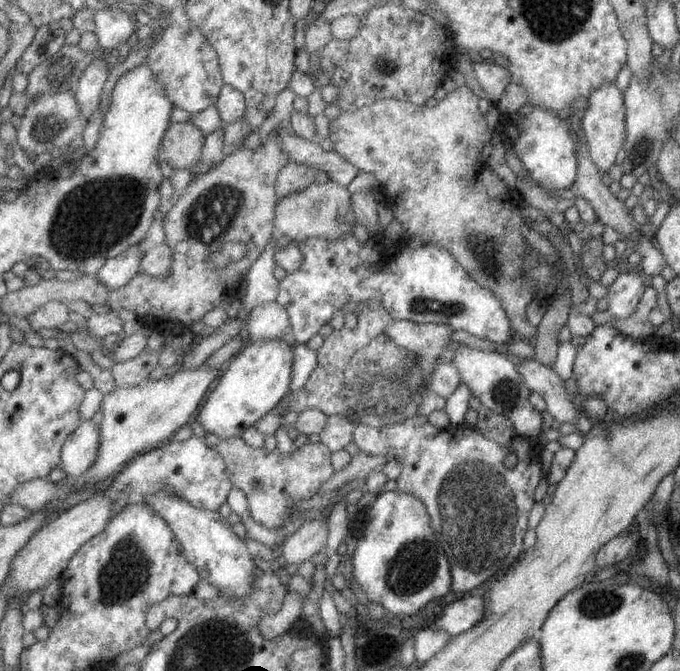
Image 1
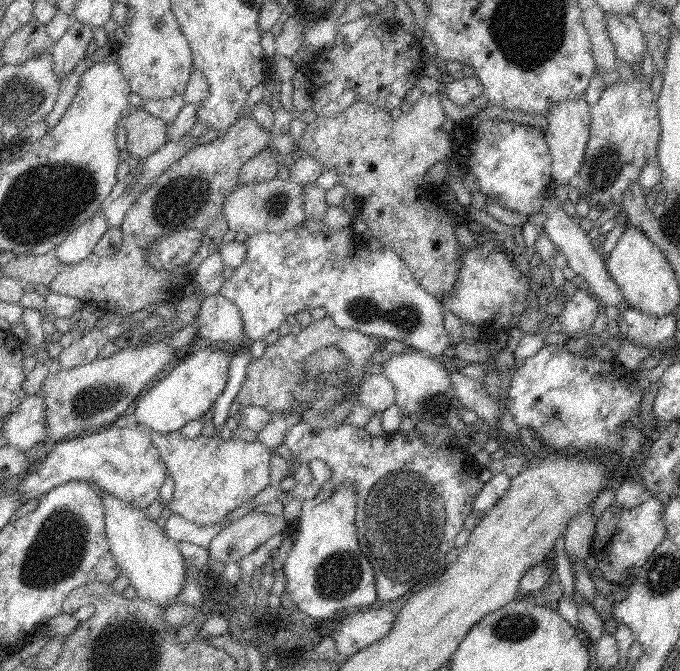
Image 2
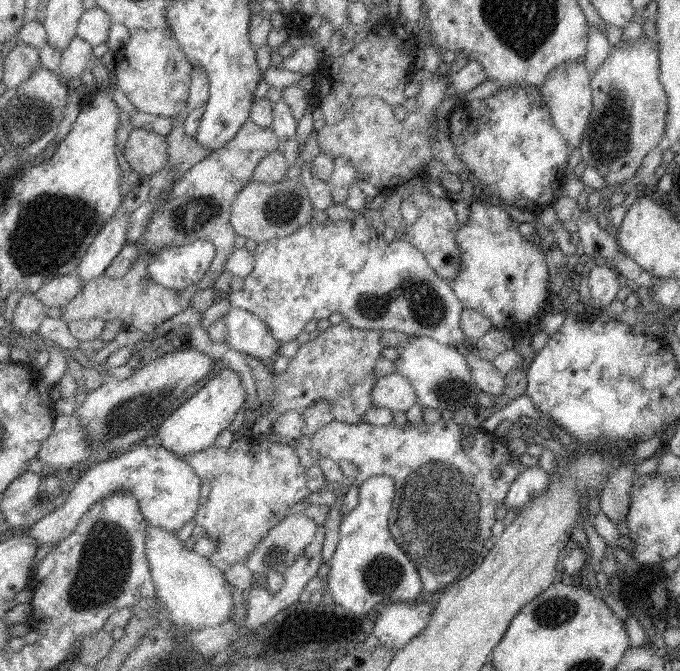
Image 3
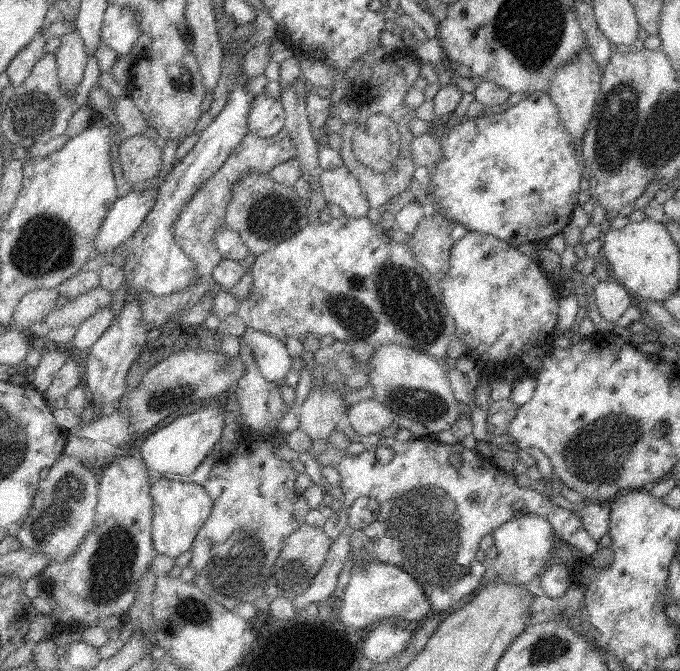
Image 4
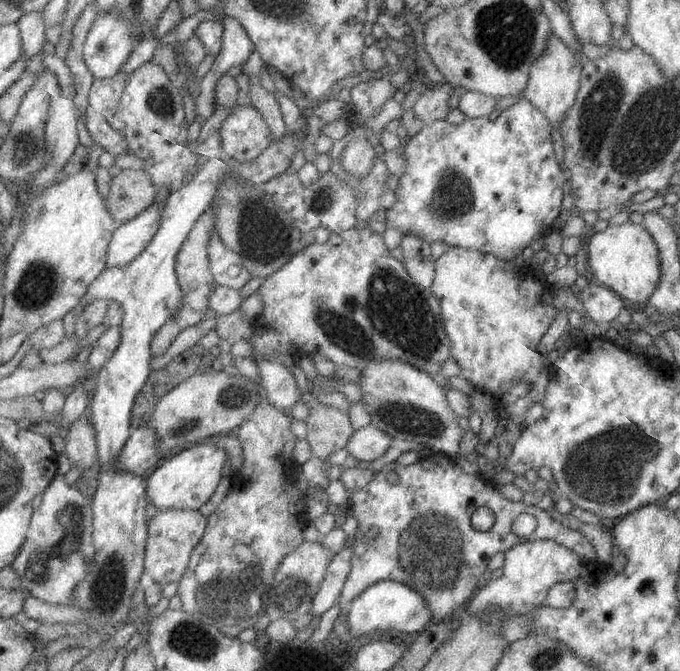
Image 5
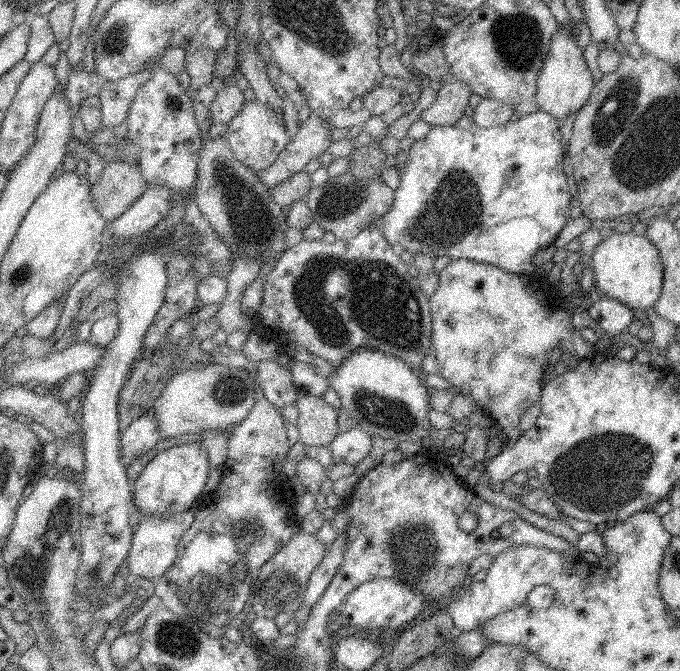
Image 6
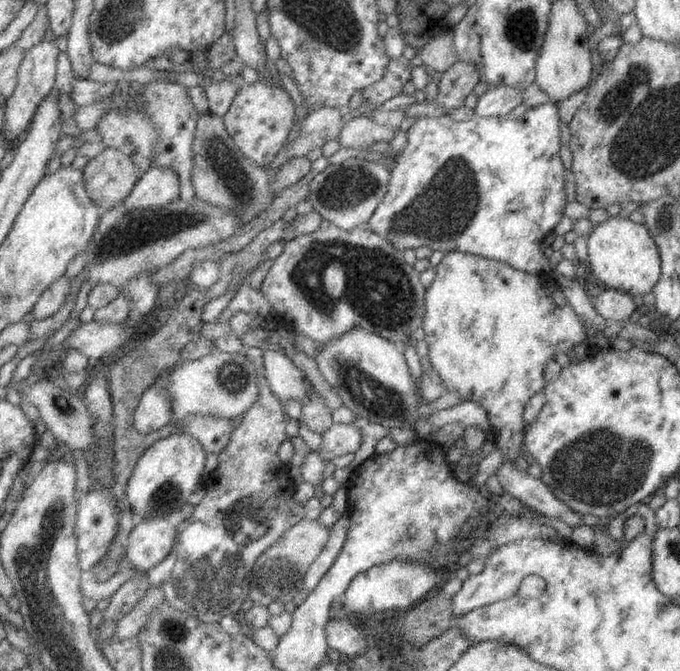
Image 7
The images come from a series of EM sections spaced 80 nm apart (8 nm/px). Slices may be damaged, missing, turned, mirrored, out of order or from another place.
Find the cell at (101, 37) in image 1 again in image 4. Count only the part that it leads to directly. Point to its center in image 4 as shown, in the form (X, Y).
(119, 28)

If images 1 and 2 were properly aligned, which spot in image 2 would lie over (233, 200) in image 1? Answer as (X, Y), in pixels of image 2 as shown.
(190, 194)

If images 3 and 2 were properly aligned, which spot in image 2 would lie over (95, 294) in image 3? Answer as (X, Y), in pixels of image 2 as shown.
(79, 271)

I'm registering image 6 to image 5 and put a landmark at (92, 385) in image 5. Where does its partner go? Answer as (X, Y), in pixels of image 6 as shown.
(81, 378)

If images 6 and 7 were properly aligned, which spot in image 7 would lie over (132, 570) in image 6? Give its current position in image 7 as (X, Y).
(128, 557)

